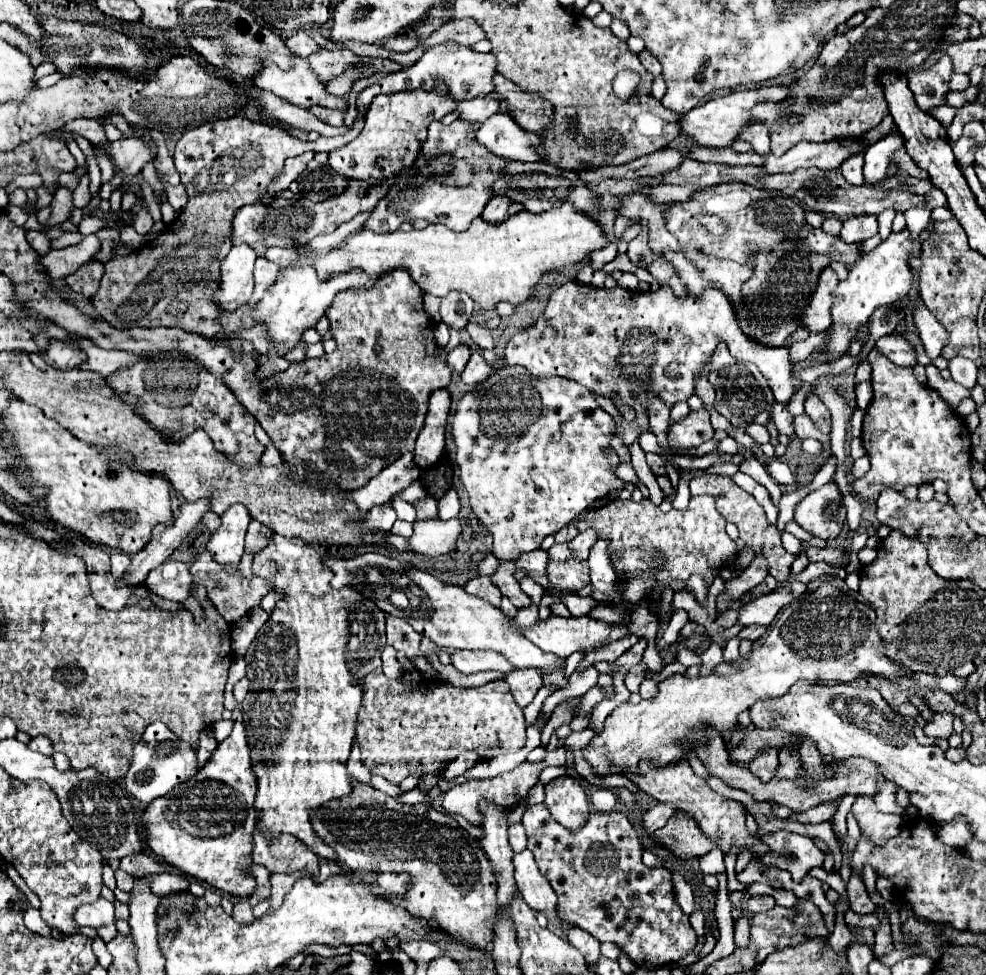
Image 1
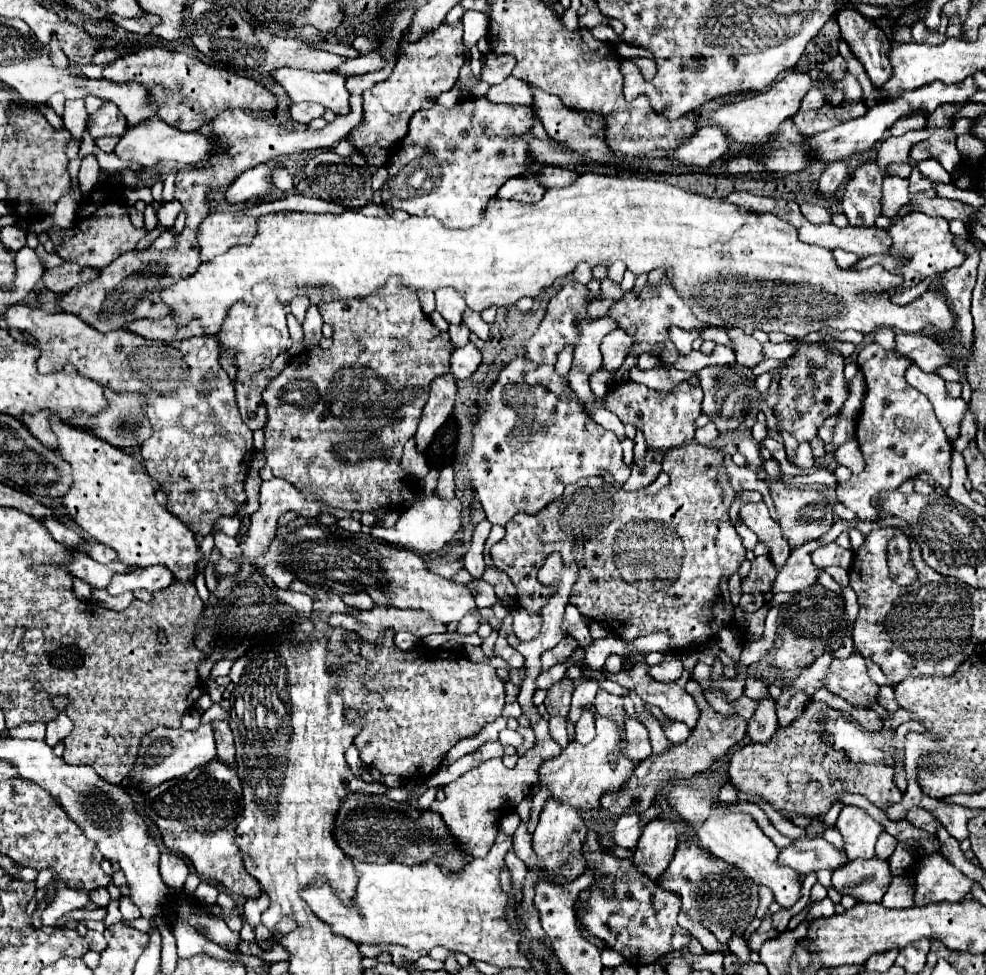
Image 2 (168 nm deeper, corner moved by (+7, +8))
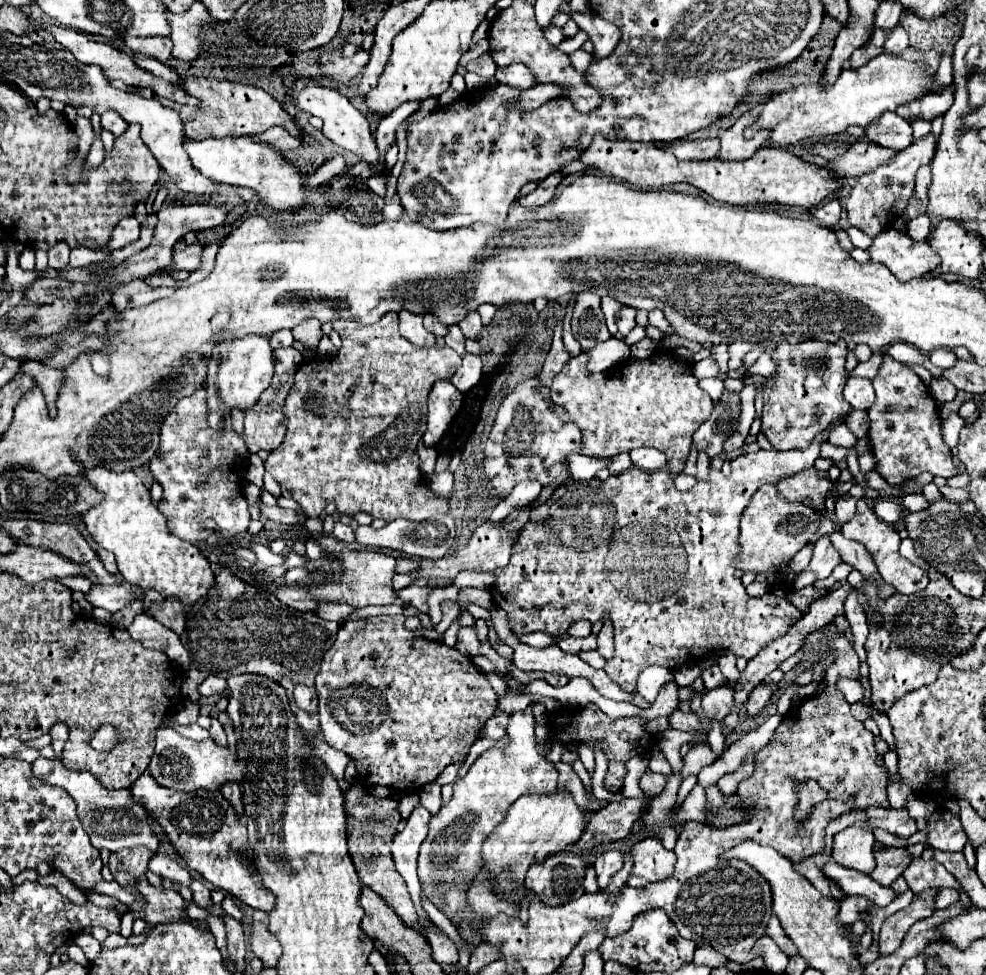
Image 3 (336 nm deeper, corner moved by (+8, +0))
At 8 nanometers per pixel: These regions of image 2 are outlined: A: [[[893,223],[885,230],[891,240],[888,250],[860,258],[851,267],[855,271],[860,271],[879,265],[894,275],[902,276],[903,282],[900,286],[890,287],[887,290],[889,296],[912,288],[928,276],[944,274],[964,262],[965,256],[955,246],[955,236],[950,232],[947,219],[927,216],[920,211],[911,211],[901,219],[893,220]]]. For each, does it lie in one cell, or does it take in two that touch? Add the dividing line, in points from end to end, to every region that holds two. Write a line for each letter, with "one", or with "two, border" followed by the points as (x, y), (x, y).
A: one

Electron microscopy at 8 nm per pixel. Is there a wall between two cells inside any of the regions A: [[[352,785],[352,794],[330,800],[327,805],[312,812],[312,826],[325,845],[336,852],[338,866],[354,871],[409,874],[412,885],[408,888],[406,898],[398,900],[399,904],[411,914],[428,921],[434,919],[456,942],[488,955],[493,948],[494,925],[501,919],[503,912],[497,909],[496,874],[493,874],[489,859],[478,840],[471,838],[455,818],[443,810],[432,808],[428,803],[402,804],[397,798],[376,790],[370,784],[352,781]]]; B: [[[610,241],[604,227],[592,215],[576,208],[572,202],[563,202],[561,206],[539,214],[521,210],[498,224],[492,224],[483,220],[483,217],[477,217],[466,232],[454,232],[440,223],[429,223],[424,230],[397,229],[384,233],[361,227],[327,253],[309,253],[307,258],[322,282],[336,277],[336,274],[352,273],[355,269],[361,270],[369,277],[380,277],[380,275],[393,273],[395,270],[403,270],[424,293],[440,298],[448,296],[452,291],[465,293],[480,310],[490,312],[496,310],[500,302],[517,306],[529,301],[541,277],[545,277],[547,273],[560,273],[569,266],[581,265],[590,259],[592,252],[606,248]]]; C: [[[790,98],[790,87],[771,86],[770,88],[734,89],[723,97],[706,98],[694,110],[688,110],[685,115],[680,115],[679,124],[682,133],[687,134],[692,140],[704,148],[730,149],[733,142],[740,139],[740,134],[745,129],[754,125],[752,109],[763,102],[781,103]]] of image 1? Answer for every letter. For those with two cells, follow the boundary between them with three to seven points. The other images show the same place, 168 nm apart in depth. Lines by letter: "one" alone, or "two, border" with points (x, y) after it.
A: one
B: one
C: one

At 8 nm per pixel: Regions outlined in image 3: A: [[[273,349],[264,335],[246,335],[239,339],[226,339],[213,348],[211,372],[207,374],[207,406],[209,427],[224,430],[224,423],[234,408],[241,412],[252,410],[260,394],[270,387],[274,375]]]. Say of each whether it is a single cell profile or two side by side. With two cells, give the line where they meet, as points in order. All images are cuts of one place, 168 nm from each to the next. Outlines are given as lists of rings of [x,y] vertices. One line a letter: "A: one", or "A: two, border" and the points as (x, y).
A: one

